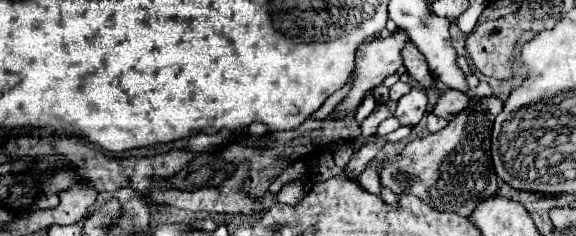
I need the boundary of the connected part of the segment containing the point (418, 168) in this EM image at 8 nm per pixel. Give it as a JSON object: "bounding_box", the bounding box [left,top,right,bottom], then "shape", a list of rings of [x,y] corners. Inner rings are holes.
{"bounding_box":[380,96,502,216],"shape":[[[494,96],[474,98],[470,102],[470,106],[462,114],[458,114],[458,118],[450,120],[450,124],[444,130],[440,130],[436,134],[428,134],[426,138],[412,140],[410,144],[406,144],[406,148],[398,156],[386,158],[380,168],[380,184],[384,188],[392,190],[396,196],[414,194],[414,196],[422,198],[424,202],[428,202],[428,206],[434,210],[470,216],[472,210],[478,206],[478,202],[494,196],[498,190],[498,176],[494,172],[494,164],[492,164],[492,156],[490,156],[490,134],[492,134],[494,118],[500,112],[502,112],[502,106],[500,106],[498,98],[494,98]]]}

